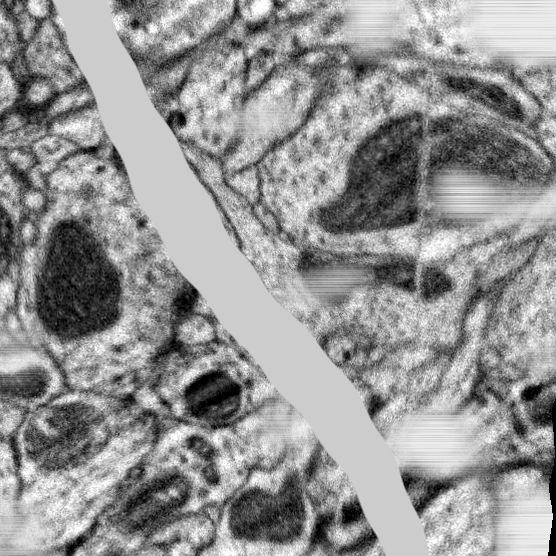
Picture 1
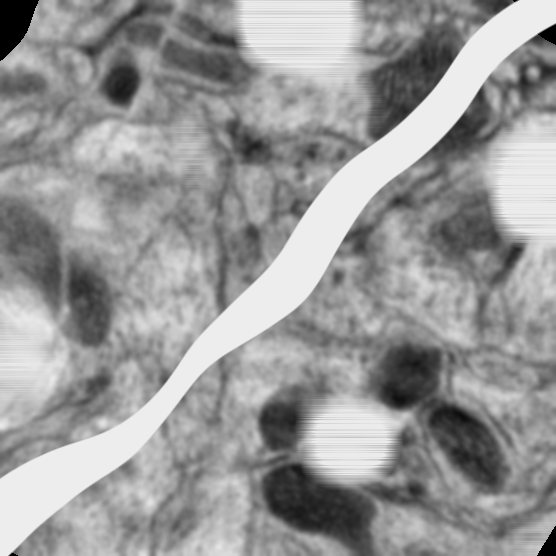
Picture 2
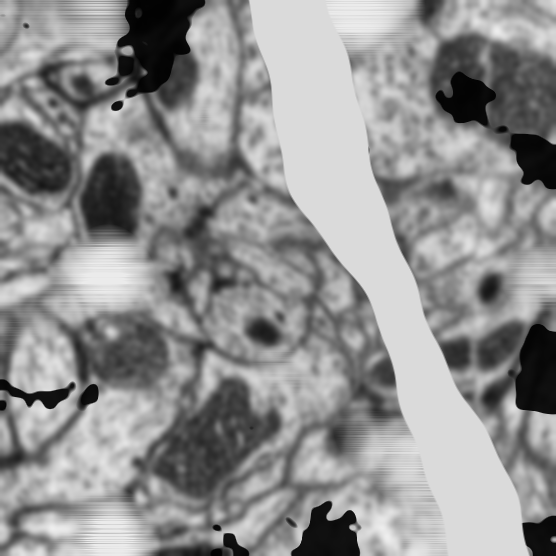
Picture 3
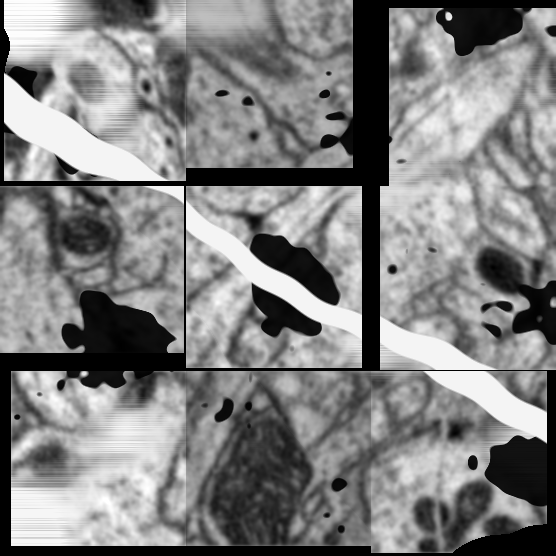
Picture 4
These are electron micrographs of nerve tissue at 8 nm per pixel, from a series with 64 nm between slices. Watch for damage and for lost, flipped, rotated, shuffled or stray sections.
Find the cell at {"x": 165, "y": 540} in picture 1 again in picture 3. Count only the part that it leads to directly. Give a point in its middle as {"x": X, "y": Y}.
{"x": 257, "y": 483}

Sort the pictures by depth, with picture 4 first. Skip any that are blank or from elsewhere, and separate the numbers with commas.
4, 2, 3, 1

